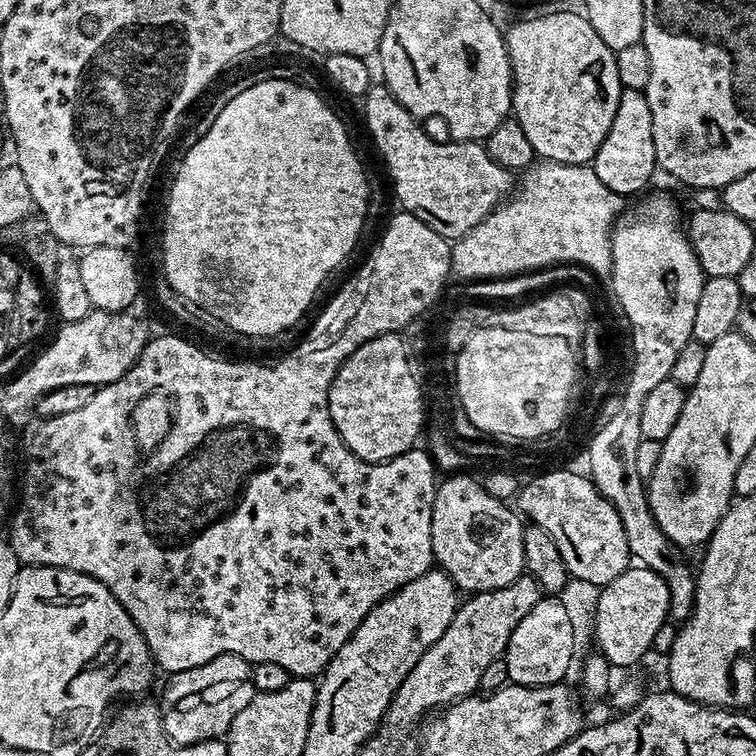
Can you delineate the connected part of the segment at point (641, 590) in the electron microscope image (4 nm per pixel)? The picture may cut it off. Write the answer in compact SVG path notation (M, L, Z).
M630 566L618 578L603 585L599 589L600 597L596 600L596 621L592 624L592 632L596 635L599 655L608 661L613 669L637 667L648 651L656 644L656 635L670 620L670 590L666 582L654 570L643 566Z

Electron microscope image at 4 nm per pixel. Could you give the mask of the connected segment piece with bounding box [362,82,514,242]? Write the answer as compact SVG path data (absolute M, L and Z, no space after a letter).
M380 82L373 83L372 87L364 93L362 103L364 103L364 124L368 127L368 132L372 135L372 140L376 143L385 166L388 167L392 188L400 199L399 207L403 211L414 214L414 218L426 222L430 230L442 234L450 242L458 241L466 234L470 234L474 226L482 223L509 199L514 188L513 173L498 166L498 162L494 162L494 158L486 154L483 143L461 140L443 144L442 141L427 136L424 133L425 125L417 117L411 116L406 106L402 106L402 102L398 102L398 98L394 98L394 94L390 94L390 90Z

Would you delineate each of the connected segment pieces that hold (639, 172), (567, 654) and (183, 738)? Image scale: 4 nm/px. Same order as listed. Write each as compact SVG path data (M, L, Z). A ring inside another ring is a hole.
M630 90L621 91L618 98L618 110L614 110L614 122L610 122L610 130L606 130L606 138L602 138L602 146L598 146L598 154L591 162L591 168L598 178L610 190L614 190L625 198L631 198L635 192L643 193L652 175L657 175L658 165L654 154L654 118L650 118L650 102L644 92Z
M544 596L530 614L518 622L510 634L508 651L503 663L508 663L507 679L514 684L559 684L565 679L572 655L576 652L576 624L567 606L556 596Z
M226 654L214 658L197 668L175 673L172 680L164 688L164 697L158 700L160 717L164 723L164 733L173 744L197 744L203 740L219 740L227 733L234 718L256 695L256 687L252 684L252 665L241 656Z

